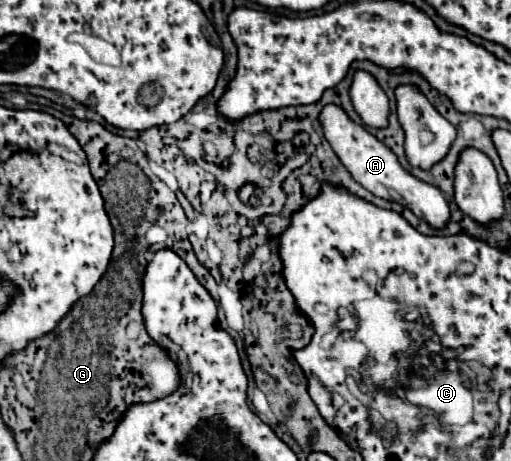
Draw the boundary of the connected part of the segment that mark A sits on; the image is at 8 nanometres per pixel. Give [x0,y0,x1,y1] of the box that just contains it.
[318,104,450,228]

